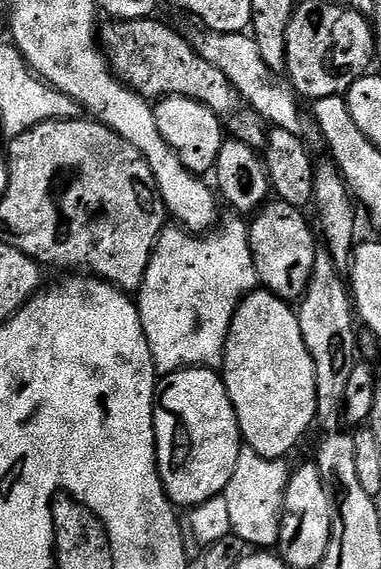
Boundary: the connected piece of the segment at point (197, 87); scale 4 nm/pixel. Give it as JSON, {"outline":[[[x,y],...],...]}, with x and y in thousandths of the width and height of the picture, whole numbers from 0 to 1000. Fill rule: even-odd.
{"outline":[[[404,30],[370,35],[283,37],[281,47],[255,60],[283,118],[315,144],[357,158],[373,172],[425,176],[444,170],[504,172],[535,179],[562,200],[606,204],[630,192],[633,174],[622,155],[549,105],[538,105],[507,86],[499,72],[480,67],[449,46],[407,39]]]}

